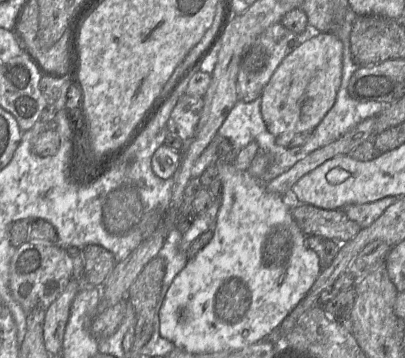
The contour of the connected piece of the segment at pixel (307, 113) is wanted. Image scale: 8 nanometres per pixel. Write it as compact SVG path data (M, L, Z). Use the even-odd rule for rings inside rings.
M309 29L301 43L278 66L259 97L261 113L267 129L275 136L284 133L314 131L333 107L342 80L343 43L333 32L316 32Z

